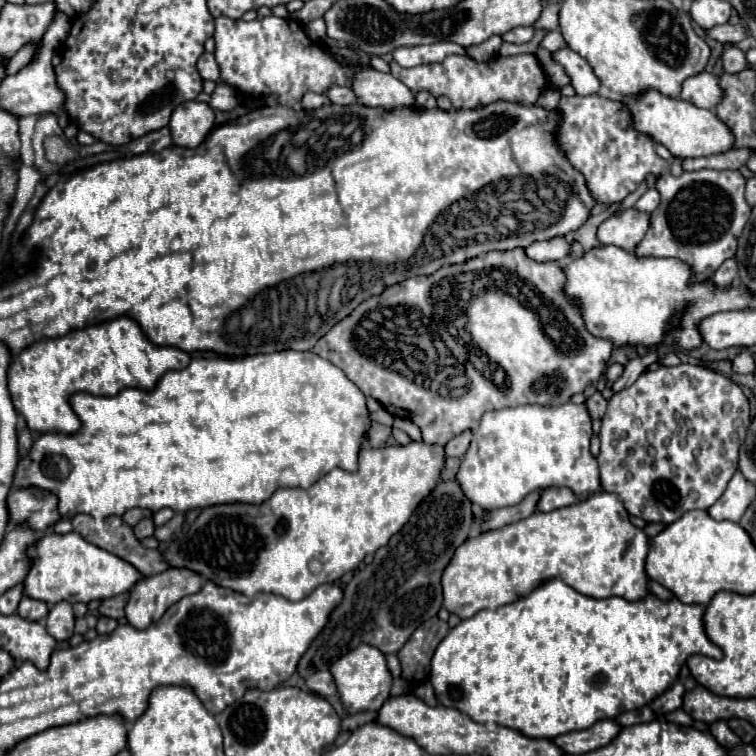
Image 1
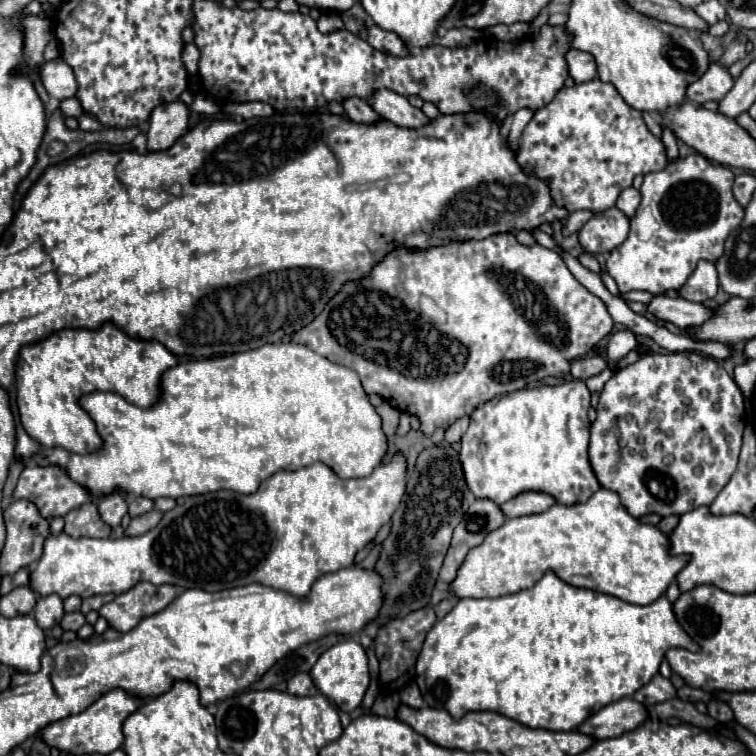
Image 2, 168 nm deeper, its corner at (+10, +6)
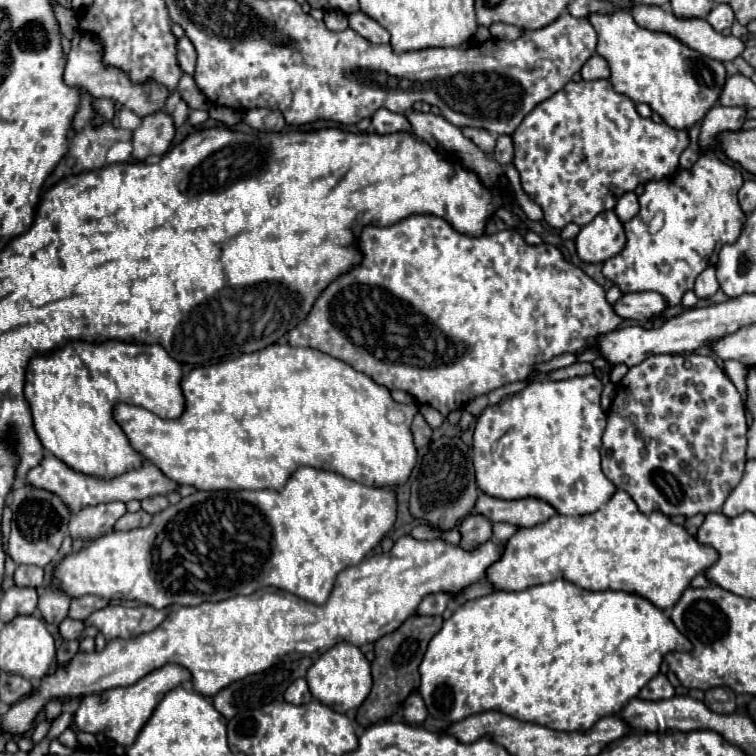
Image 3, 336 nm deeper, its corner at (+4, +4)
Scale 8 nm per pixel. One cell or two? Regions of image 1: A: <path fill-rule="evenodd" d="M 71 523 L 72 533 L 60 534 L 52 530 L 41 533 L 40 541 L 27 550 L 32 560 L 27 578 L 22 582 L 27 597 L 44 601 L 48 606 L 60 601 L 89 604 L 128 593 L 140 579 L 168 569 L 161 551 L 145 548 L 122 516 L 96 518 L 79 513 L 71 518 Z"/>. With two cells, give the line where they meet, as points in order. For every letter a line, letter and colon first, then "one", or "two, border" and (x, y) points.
A: two, border (73, 532), (77, 532), (93, 544), (120, 556), (124, 560), (128, 560), (144, 577)

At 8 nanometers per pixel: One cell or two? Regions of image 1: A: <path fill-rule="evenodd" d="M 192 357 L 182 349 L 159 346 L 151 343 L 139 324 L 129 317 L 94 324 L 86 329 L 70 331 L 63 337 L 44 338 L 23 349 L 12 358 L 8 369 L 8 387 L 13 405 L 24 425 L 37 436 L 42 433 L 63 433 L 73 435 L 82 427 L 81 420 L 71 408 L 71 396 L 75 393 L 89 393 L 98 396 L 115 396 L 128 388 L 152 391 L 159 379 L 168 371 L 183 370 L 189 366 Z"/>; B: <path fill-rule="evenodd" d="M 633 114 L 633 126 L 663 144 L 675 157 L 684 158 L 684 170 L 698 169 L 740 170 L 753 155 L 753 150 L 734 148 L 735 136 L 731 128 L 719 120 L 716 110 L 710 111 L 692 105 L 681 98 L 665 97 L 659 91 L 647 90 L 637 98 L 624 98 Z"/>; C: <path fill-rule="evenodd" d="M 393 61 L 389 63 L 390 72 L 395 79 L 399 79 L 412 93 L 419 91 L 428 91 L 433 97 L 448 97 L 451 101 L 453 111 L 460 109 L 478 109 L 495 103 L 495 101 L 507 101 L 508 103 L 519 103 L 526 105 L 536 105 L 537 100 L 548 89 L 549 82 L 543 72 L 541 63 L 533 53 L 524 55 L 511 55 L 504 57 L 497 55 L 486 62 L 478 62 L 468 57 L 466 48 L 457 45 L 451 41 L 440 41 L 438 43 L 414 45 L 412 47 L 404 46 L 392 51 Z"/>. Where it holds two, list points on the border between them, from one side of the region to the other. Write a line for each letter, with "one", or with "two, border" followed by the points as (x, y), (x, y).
A: one
B: two, border (733, 148), (708, 156), (684, 158)
C: two, border (466, 54), (448, 54), (438, 62), (429, 62), (409, 67), (399, 65), (394, 59)

